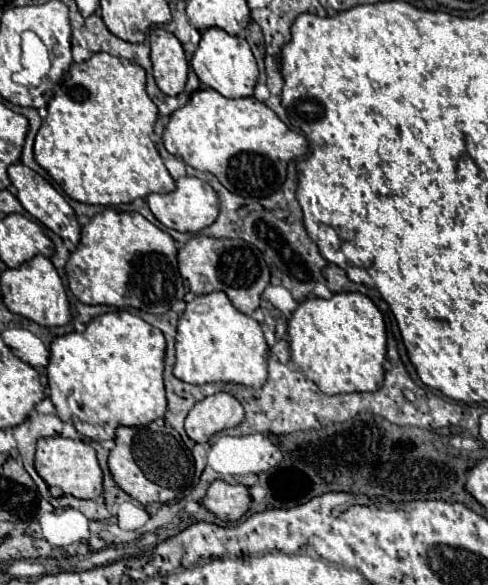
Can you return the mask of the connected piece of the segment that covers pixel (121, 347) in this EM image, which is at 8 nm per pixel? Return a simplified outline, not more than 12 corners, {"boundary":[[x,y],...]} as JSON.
{"boundary":[[128,310],[51,342],[49,398],[95,442],[167,408],[163,332]]}

